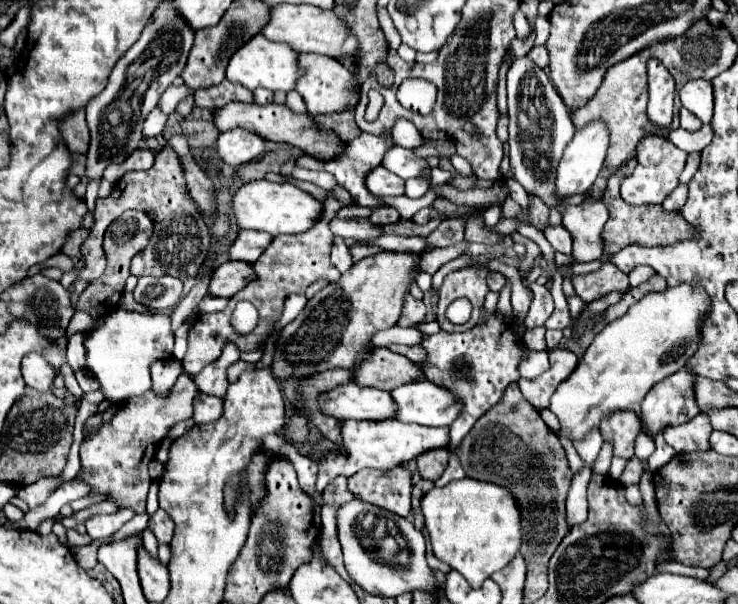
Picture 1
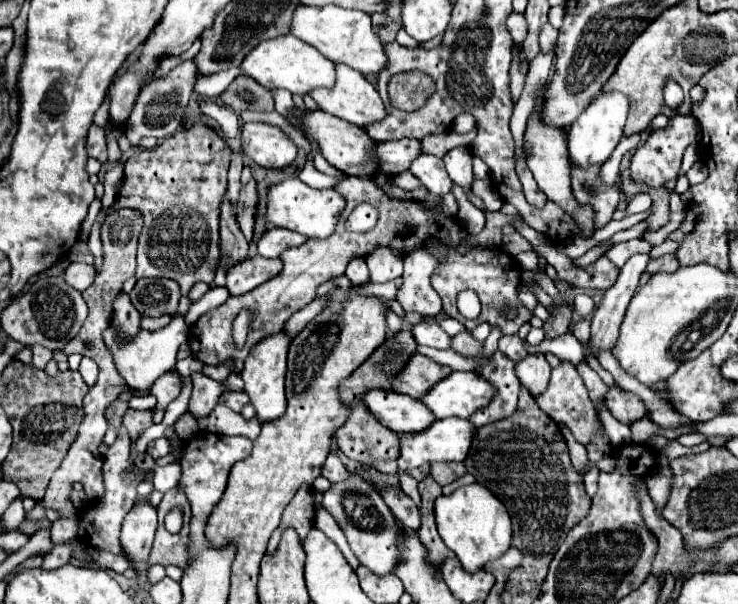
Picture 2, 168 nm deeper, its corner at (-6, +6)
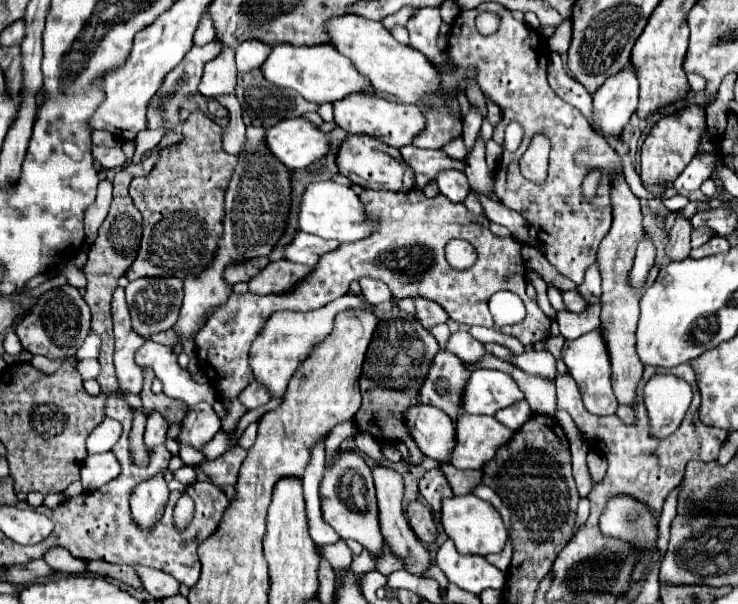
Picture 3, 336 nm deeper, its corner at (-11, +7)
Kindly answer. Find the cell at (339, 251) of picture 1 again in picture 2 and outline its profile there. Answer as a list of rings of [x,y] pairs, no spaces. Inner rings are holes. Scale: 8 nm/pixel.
[[[352,259],[352,261],[348,263],[346,277],[352,281],[352,285],[354,285],[354,287],[368,285],[368,283],[370,283],[370,273],[368,273],[366,261],[364,261],[364,259]]]

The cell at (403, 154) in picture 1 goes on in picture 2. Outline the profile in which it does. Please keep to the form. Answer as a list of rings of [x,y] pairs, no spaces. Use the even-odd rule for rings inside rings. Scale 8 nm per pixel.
[[[420,155],[412,161],[410,171],[424,183],[430,193],[446,195],[452,191],[452,179],[446,173],[444,161],[434,155]]]

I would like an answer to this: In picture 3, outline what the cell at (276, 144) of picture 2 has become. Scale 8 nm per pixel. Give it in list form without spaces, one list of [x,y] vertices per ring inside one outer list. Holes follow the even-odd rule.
[[[285,118],[267,128],[265,144],[291,170],[305,168],[327,154],[329,140],[307,118]]]

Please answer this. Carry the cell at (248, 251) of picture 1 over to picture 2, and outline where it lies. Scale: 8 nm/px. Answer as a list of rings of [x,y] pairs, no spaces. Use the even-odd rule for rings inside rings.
[[[270,229],[264,233],[264,237],[258,243],[258,253],[262,257],[280,257],[282,251],[290,249],[290,247],[298,247],[304,245],[308,241],[308,237],[302,237],[300,233],[294,233],[290,229]]]

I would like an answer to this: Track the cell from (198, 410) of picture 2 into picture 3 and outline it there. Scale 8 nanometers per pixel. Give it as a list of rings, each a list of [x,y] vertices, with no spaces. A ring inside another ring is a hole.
[[[199,402],[197,406],[187,410],[183,418],[183,428],[177,440],[201,450],[201,446],[209,442],[219,430],[221,430],[221,420],[215,414],[213,406],[207,402]]]

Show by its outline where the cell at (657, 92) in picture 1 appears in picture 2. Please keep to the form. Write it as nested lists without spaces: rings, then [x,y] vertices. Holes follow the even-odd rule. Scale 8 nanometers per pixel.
[[[668,81],[666,87],[664,87],[664,99],[666,99],[668,107],[678,109],[680,103],[682,103],[682,89],[674,81]]]

